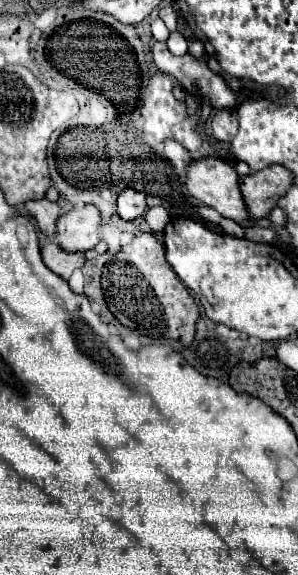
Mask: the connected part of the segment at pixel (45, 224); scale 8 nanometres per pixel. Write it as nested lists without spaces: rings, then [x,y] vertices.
[[[39,199],[39,201],[25,203],[25,207],[37,219],[37,225],[43,235],[47,235],[47,237],[57,235],[57,219],[61,215],[59,203],[51,203],[49,199]]]

